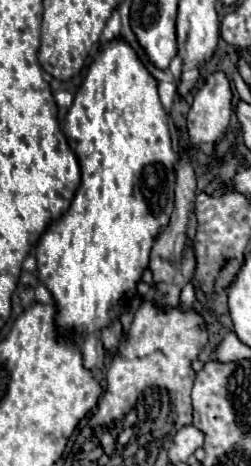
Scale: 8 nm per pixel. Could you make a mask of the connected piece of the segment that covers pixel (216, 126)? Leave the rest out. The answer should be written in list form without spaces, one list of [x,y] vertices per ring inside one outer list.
[[[212,72],[200,90],[194,94],[194,102],[188,112],[188,136],[194,146],[202,142],[216,142],[232,118],[232,88],[224,72]]]

